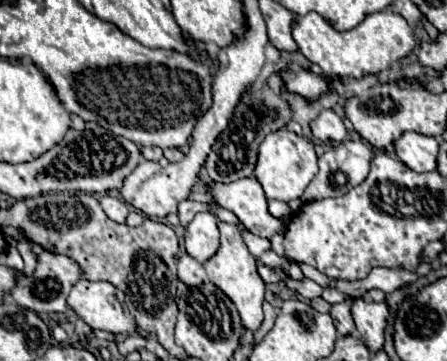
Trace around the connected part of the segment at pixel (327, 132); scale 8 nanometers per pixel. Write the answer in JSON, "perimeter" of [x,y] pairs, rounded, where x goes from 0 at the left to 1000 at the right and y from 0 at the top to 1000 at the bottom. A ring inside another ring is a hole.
{"perimeter":[[[716,305],[716,316],[694,338],[694,360],[716,393],[765,393],[774,382],[774,349],[765,327],[743,305]]]}

